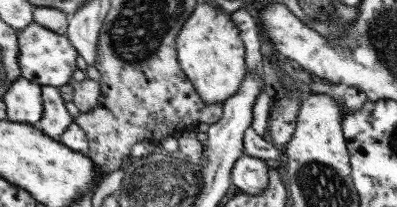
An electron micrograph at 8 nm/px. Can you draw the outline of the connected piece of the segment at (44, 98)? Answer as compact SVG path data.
M50 85L40 86L41 88L41 119L37 121L36 128L40 129L45 136L59 141L61 133L72 122L72 117L65 110L64 101L59 94L59 88Z

